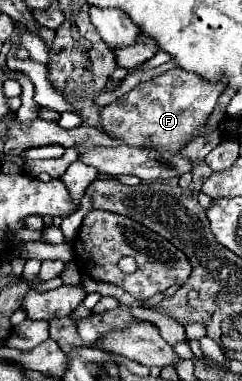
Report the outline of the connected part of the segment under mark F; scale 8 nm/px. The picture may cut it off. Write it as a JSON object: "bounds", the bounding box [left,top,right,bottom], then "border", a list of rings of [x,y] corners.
{"bounds":[101,67,225,153],"border":[[[179,67],[153,77],[151,81],[139,83],[129,93],[101,109],[101,123],[109,137],[139,149],[155,149],[181,153],[197,135],[201,127],[207,125],[209,115],[215,109],[217,97],[225,87],[211,85],[195,73],[183,71]]]}

